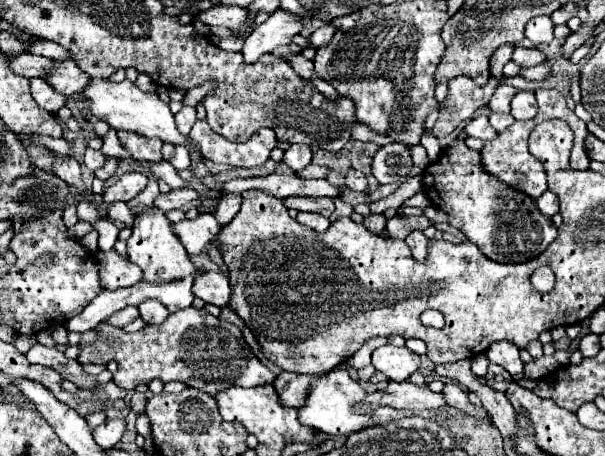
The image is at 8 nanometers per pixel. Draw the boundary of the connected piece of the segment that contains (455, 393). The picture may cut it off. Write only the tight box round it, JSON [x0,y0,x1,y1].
[442,383,490,419]

